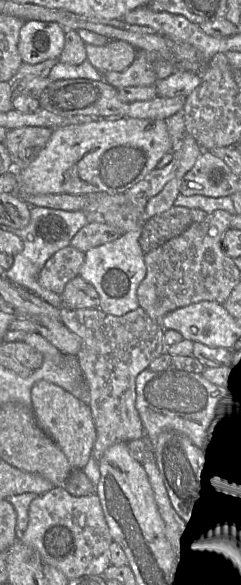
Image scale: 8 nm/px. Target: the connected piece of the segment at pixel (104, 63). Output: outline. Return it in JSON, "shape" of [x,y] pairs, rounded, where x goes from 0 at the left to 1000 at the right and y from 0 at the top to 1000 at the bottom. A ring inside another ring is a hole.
{"shape":[[[452,68],[423,79],[353,77],[361,101],[415,123],[502,123],[556,104],[568,84],[510,68]]]}

